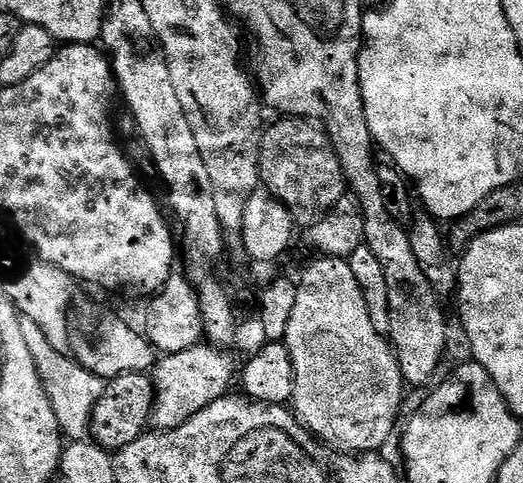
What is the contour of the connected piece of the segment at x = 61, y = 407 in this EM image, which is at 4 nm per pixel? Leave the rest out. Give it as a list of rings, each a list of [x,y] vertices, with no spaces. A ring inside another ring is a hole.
[[[20,316],[19,324],[21,333],[24,333],[25,343],[29,347],[30,356],[34,357],[35,366],[51,384],[52,407],[58,416],[61,434],[69,441],[85,441],[90,434],[94,406],[101,399],[106,385],[105,379],[90,373],[75,359],[52,346],[46,340],[42,328],[38,327],[30,316]]]

